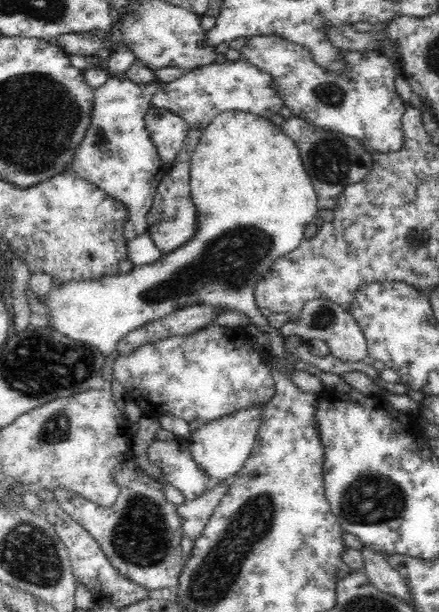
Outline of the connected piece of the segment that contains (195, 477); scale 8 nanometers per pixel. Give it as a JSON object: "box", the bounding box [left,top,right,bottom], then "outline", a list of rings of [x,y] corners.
{"box":[150,436,215,501],"outline":[[[178,436],[171,441],[154,439],[150,443],[150,456],[161,468],[165,481],[191,501],[213,489],[215,483],[200,471],[191,457],[189,446],[190,441]]]}

